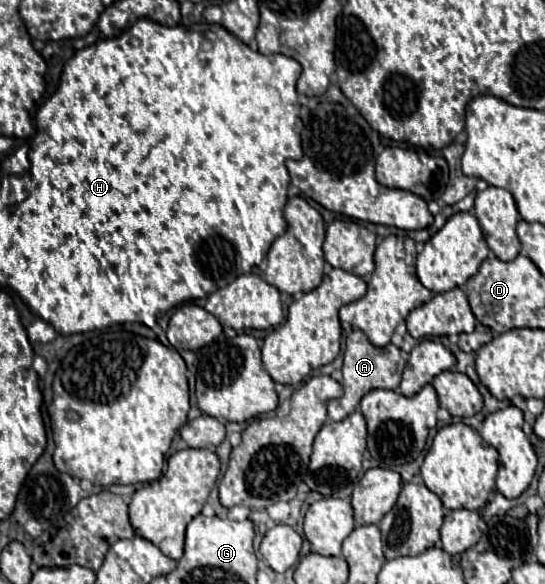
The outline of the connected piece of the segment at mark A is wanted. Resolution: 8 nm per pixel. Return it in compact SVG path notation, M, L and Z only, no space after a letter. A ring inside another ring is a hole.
M352 330L346 336L346 350L344 350L344 366L342 366L342 388L344 388L344 396L340 400L330 400L328 402L328 416L338 422L344 420L350 412L354 412L362 400L362 396L374 388L386 388L386 390L394 390L400 384L402 378L402 370L406 366L406 360L402 356L402 350L396 348L394 344L388 344L384 348L376 348L370 344L370 340L366 338L366 334L362 330Z

